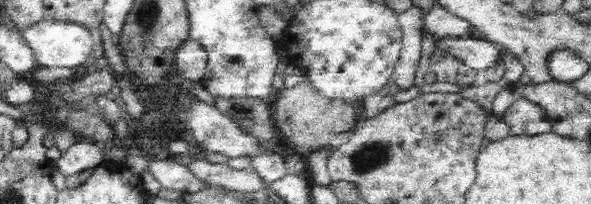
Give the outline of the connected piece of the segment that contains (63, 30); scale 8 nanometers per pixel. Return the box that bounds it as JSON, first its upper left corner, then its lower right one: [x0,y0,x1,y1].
[18,20,94,68]

